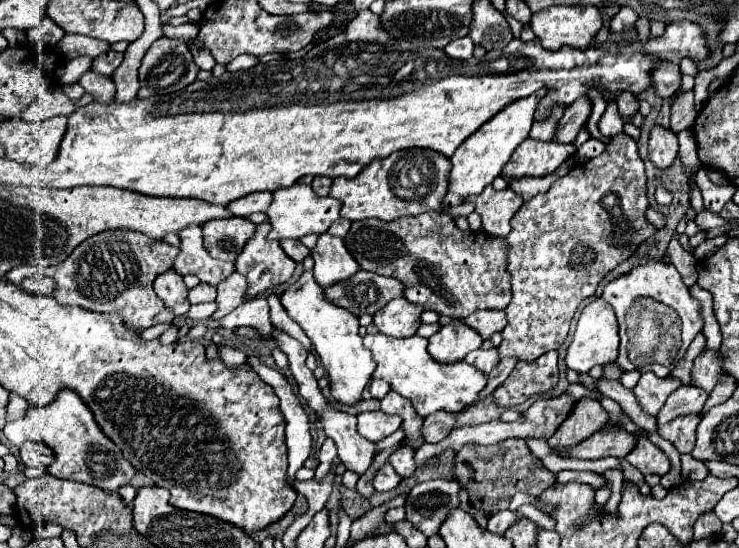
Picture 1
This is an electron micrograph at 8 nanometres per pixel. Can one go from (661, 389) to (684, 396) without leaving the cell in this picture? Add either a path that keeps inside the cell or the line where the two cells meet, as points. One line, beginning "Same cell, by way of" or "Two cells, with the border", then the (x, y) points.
Two cells, with the border (656, 418), (661, 412), (663, 405), (665, 405), (667, 397), (682, 384)

